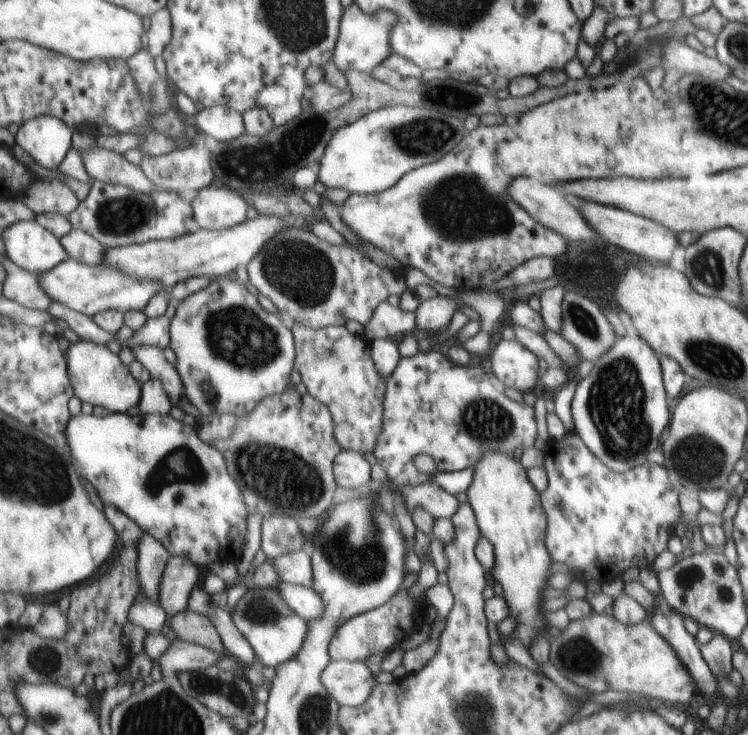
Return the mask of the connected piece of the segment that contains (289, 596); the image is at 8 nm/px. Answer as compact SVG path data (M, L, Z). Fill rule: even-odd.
M281 582L278 586L281 597L287 602L287 608L305 621L318 620L324 612L321 598L311 587Z

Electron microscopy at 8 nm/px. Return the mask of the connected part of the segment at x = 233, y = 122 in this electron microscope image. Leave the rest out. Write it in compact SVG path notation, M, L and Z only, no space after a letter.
M229 106L205 108L197 114L195 122L209 140L231 141L246 134L244 114Z

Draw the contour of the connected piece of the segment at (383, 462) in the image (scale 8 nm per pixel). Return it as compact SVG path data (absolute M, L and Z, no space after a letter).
M431 348L427 352L418 351L414 356L401 357L397 365L395 366L394 372L386 380L386 390L384 395L384 402L382 405L382 432L378 437L372 460L381 466L387 479L397 487L415 487L416 485L422 484L431 479L431 476L426 474L420 474L414 468L412 464L412 458L417 454L428 454L435 461L437 465L437 472L439 471L459 471L469 466L473 467L475 464L480 462L483 453L488 451L498 451L505 455L511 455L514 450L521 450L521 448L527 448L527 446L533 446L535 442L535 436L537 436L537 428L535 428L535 422L533 422L533 410L531 406L521 406L517 404L515 400L507 398L505 394L501 394L499 390L495 390L489 382L489 378L485 376L485 370L481 370L481 363L476 363L470 366L456 366L453 362L450 362L447 356L443 355L441 350L438 348Z

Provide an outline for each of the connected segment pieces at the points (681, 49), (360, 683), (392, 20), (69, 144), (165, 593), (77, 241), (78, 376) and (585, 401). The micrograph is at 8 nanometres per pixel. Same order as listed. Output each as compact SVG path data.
M674 39L664 41L661 51L663 52L661 54L661 67L664 69L663 81L670 88L685 74L700 75L715 81L725 81L731 74L729 66L722 64L718 59L709 58Z
M331 661L320 676L321 685L338 707L357 707L372 692L376 681L365 662Z
M353 2L343 12L342 27L339 39L334 47L334 60L332 63L339 71L348 69L370 75L372 71L391 55L389 34L394 24L398 22L397 14L379 12L377 15L363 13Z
M53 116L27 120L18 129L15 143L29 154L39 166L59 173L59 166L74 148L71 128Z
M173 556L161 578L157 604L173 616L188 609L193 590L202 586L205 571L199 570L189 558Z
M74 229L60 240L69 255L77 261L89 265L103 265L106 262L109 248L105 247L92 233Z
M80 342L69 345L68 372L74 387L75 396L83 403L101 406L110 413L127 413L131 408L139 408L142 400L142 386L134 378L129 366L107 346L95 342Z
M630 332L622 338L617 337L613 348L592 364L590 372L576 385L570 403L573 432L606 468L615 473L626 472L644 464L647 454L657 448L659 436L670 420L665 398L658 356L639 336L635 336L635 332Z

